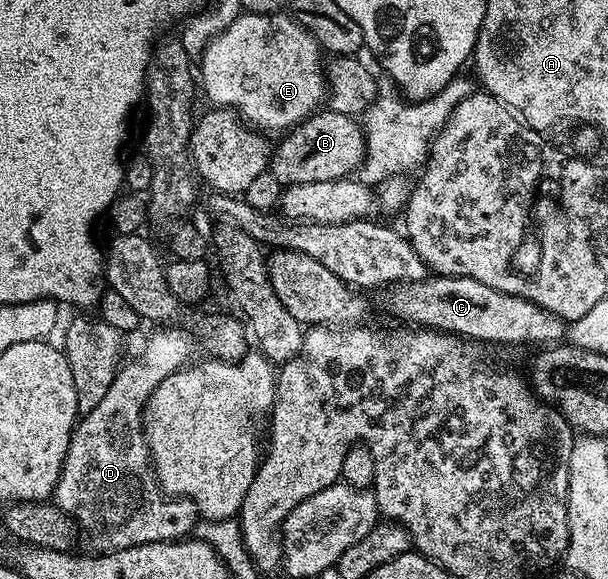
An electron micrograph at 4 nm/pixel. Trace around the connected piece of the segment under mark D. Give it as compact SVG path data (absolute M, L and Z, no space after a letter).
M157 327L153 334L145 341L145 346L141 349L141 354L134 361L126 360L120 366L115 375L115 379L111 383L111 387L107 387L107 395L103 395L103 400L95 407L95 411L84 414L73 426L73 434L71 435L71 443L67 447L67 455L63 459L63 471L59 475L59 483L57 484L57 492L55 494L55 504L58 509L63 510L73 518L76 528L81 529L89 536L90 550L93 551L112 551L114 549L126 549L132 545L146 545L148 541L151 543L159 543L160 541L180 541L188 538L194 532L194 526L199 521L199 514L196 506L187 497L175 497L165 492L157 482L154 476L154 463L151 460L151 452L149 450L148 439L145 437L145 409L151 395L155 391L155 387L159 387L159 383L163 383L163 379L167 379L167 375L178 373L180 369L186 368L190 364L189 356L193 353L193 337L185 329L173 329L177 327Z

